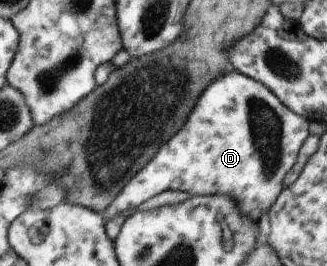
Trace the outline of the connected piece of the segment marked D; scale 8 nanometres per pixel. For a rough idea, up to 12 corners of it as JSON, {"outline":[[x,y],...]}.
{"outline":[[238,72],[102,212],[166,191],[259,222],[309,121]]}

